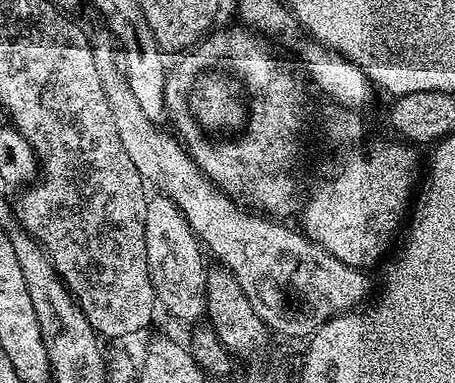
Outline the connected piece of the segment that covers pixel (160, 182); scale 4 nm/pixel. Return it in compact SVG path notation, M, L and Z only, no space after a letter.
M101 32L94 38L91 48L94 52L94 64L98 68L98 80L102 80L102 92L106 92L110 112L114 112L114 125L118 127L118 136L122 136L122 148L126 156L130 156L134 168L138 168L149 187L157 186L160 189L157 191L163 197L170 198L176 203L176 207L182 212L197 238L206 247L207 253L211 257L213 254L217 263L228 267L234 280L238 280L242 292L246 292L246 300L250 300L254 312L268 325L273 335L285 334L288 338L307 339L323 322L329 322L336 315L357 309L369 297L367 294L372 282L368 275L340 260L341 257L337 253L326 251L321 243L312 241L299 229L291 230L290 227L276 222L280 220L242 209L200 171L198 164L184 149L179 137L171 133L168 135L167 129L150 122L143 114L142 107L138 105L138 96L130 92L130 84L126 84L126 76L118 61L117 51L107 33Z

